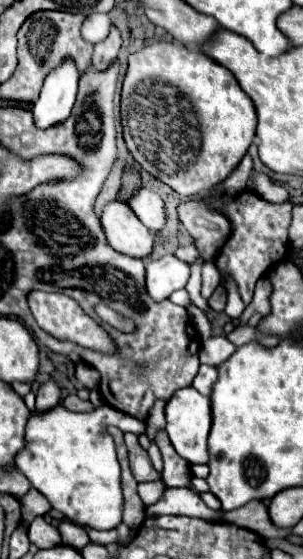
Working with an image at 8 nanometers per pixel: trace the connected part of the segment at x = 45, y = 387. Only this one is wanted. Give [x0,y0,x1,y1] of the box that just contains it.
[35,379,61,411]

